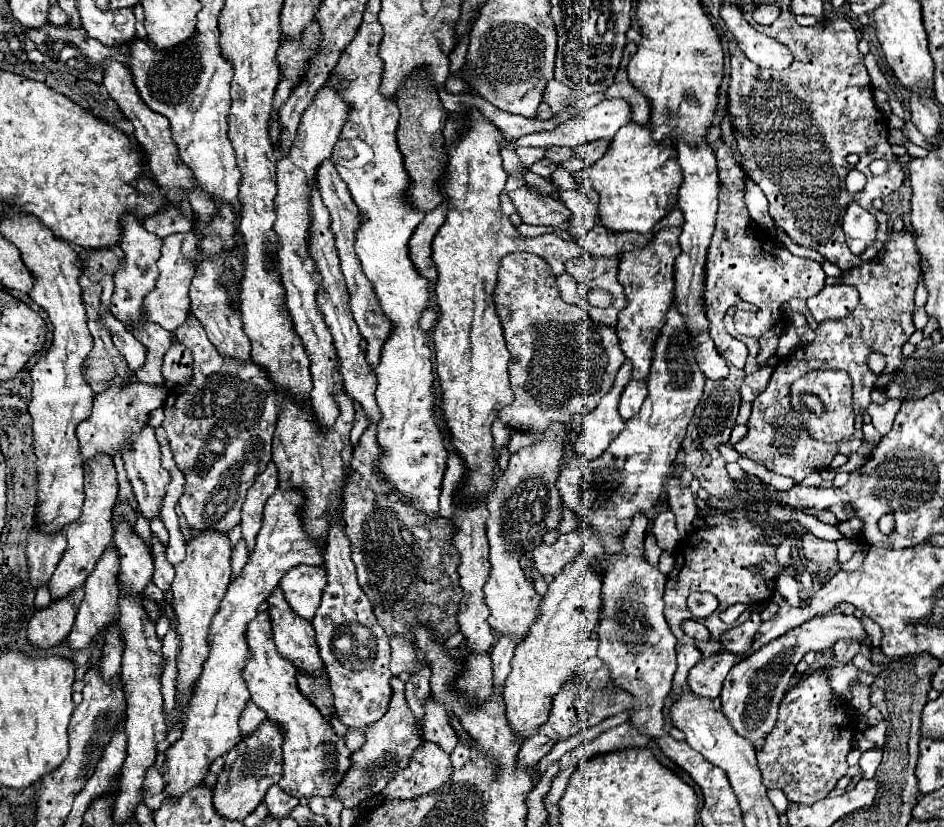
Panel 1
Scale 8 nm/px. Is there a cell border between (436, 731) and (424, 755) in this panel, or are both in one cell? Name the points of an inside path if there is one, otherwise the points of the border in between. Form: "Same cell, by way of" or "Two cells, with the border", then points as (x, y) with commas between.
Two cells, with the border (425, 740), (431, 741), (432, 743), (439, 745), (440, 749), (444, 751), (444, 753), (448, 753), (448, 755), (450, 756)

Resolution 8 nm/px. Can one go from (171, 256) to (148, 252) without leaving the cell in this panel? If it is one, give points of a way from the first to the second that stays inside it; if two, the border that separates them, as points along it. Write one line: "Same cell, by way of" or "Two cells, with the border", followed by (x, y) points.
Two cells, with the border (146, 322), (145, 315), (142, 313), (142, 305), (144, 297), (154, 289), (158, 280), (157, 262), (161, 257), (163, 240)

